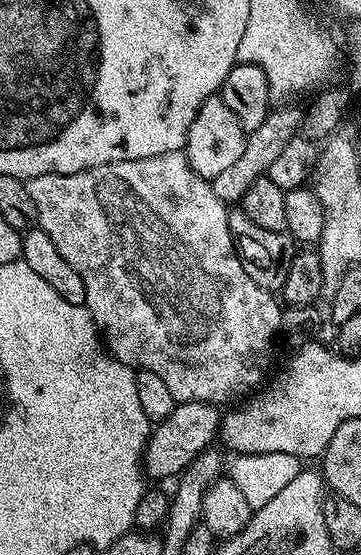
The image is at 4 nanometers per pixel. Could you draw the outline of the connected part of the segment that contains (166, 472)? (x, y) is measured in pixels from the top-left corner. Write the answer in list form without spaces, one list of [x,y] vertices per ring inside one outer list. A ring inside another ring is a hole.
[[[207,402],[178,404],[166,420],[160,421],[150,431],[145,447],[143,467],[146,477],[153,482],[169,480],[181,475],[194,458],[218,439],[221,430],[222,409]],[[214,440],[214,441],[213,441]]]

